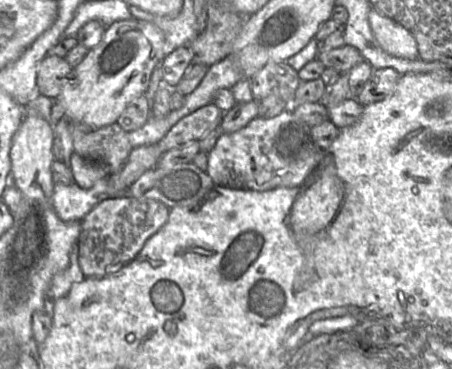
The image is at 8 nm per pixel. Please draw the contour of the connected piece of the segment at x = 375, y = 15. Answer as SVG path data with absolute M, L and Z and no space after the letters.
M371 8L368 19L374 37L387 53L400 58L419 58L417 41L403 25L374 8Z

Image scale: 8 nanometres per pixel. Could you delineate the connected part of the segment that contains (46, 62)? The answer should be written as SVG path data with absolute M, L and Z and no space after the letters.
M46 56L38 66L37 86L41 95L56 99L66 79L73 72L64 57Z

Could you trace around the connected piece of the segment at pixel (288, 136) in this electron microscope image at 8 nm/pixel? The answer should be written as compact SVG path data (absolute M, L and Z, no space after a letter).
M290 109L273 118L255 117L244 128L222 134L207 153L206 173L215 185L234 189L266 191L300 186L318 167L325 152L311 137L311 127Z

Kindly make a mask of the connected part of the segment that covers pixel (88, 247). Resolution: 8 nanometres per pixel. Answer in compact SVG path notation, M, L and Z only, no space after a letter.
M129 195L108 198L97 204L82 219L78 237L78 263L85 277L104 277L128 264L146 241L165 225L169 211L162 202Z

